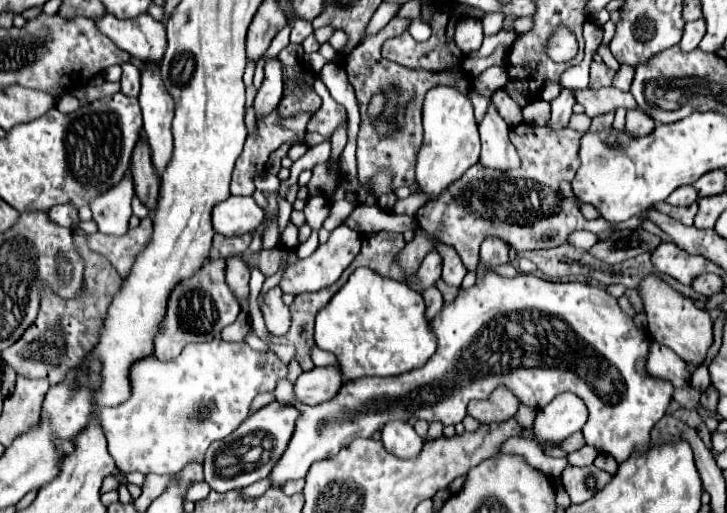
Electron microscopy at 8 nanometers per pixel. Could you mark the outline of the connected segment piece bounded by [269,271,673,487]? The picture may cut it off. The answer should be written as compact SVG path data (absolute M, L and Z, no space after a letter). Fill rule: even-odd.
M487 271L483 273L481 277L477 277L477 283L469 289L459 289L457 297L453 303L445 305L443 311L431 321L431 329L435 331L437 335L437 341L439 341L439 347L435 351L435 355L421 367L421 369L413 369L409 373L403 373L403 375L397 375L397 377L363 377L363 379L353 379L353 381L345 381L339 389L339 393L327 401L327 403L319 403L319 405L295 405L301 415L297 417L297 423L295 423L295 431L293 431L293 439L289 441L289 447L285 449L285 455L281 455L281 459L277 461L277 465L273 465L273 471L269 473L269 481L271 481L271 487L283 487L287 481L295 481L295 479L301 479L307 475L309 467L315 463L315 461L321 461L321 459L331 459L339 453L339 449L347 447L353 439L359 439L359 437L373 437L373 433L381 431L381 427L389 421L409 421L411 417L415 419L425 419L427 423L433 423L433 421L441 421L443 425L457 425L463 421L463 417L467 415L467 403L471 399L487 399L495 387L499 387L501 383L513 391L519 401L534 409L542 409L548 405L559 393L563 391L571 391L575 395L579 395L587 409L589 409L589 419L587 423L583 425L583 435L585 435L585 441L587 445L593 445L597 449L601 449L603 453L607 455L613 455L617 463L623 463L625 459L629 459L631 455L635 453L645 453L649 449L649 431L651 427L665 415L665 409L673 397L673 385L665 379L659 379L659 377L643 377L641 373L635 371L635 363L641 355L647 355L649 353L649 345L651 345L651 339L645 331L637 329L633 319L629 315L625 315L619 305L617 305L617 299L611 297L605 289L599 289L599 287L591 287L587 283L551 283L551 281L545 281L545 279L539 279L535 275L529 275L529 273L519 273L517 277L513 279L507 279L507 277L501 277L493 271Z

